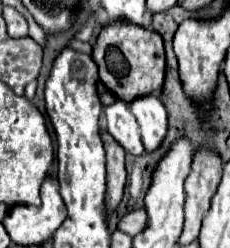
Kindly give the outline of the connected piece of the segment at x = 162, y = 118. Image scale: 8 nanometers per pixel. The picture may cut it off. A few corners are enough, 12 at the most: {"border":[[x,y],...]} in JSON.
{"border":[[157,96],[129,104],[147,154],[167,136],[167,112]]}

